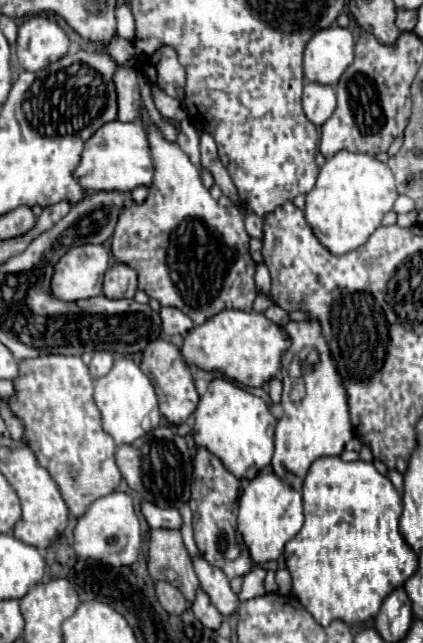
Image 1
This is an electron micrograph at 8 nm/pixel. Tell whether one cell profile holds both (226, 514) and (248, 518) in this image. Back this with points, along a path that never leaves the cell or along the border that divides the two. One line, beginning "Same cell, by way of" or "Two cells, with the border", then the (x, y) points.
Two cells, with the border (242, 490), (241, 498), (238, 502), (237, 527), (250, 553), (254, 566)

